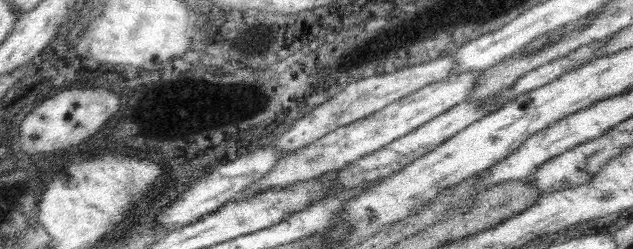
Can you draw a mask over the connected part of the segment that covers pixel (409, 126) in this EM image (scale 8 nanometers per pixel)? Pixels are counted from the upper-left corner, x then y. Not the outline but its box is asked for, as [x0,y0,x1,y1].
[234,72,479,200]

